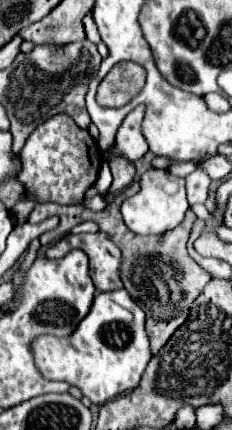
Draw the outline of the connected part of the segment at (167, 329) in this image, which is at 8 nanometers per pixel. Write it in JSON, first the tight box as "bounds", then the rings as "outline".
{"bounds":[29,181,211,355],"outline":[[[133,181],[127,189],[119,191],[115,195],[115,199],[103,211],[97,211],[97,213],[85,209],[83,205],[41,203],[33,209],[33,213],[29,217],[29,223],[41,223],[45,217],[57,215],[61,219],[61,231],[69,233],[75,225],[79,225],[79,221],[95,221],[99,225],[99,229],[105,231],[113,239],[113,243],[123,253],[123,263],[121,263],[123,285],[147,315],[145,331],[147,331],[147,337],[149,337],[149,343],[151,343],[151,355],[157,355],[159,349],[169,341],[173,331],[177,327],[181,327],[181,323],[185,323],[193,299],[197,299],[197,295],[201,295],[203,287],[211,281],[211,275],[203,267],[193,263],[193,259],[189,257],[189,253],[185,249],[191,225],[197,219],[193,211],[187,211],[185,219],[175,229],[165,231],[161,235],[153,235],[153,237],[137,235],[137,233],[133,233],[125,227],[119,207],[121,207],[123,199],[135,195],[137,191],[139,191],[139,183]]]}

